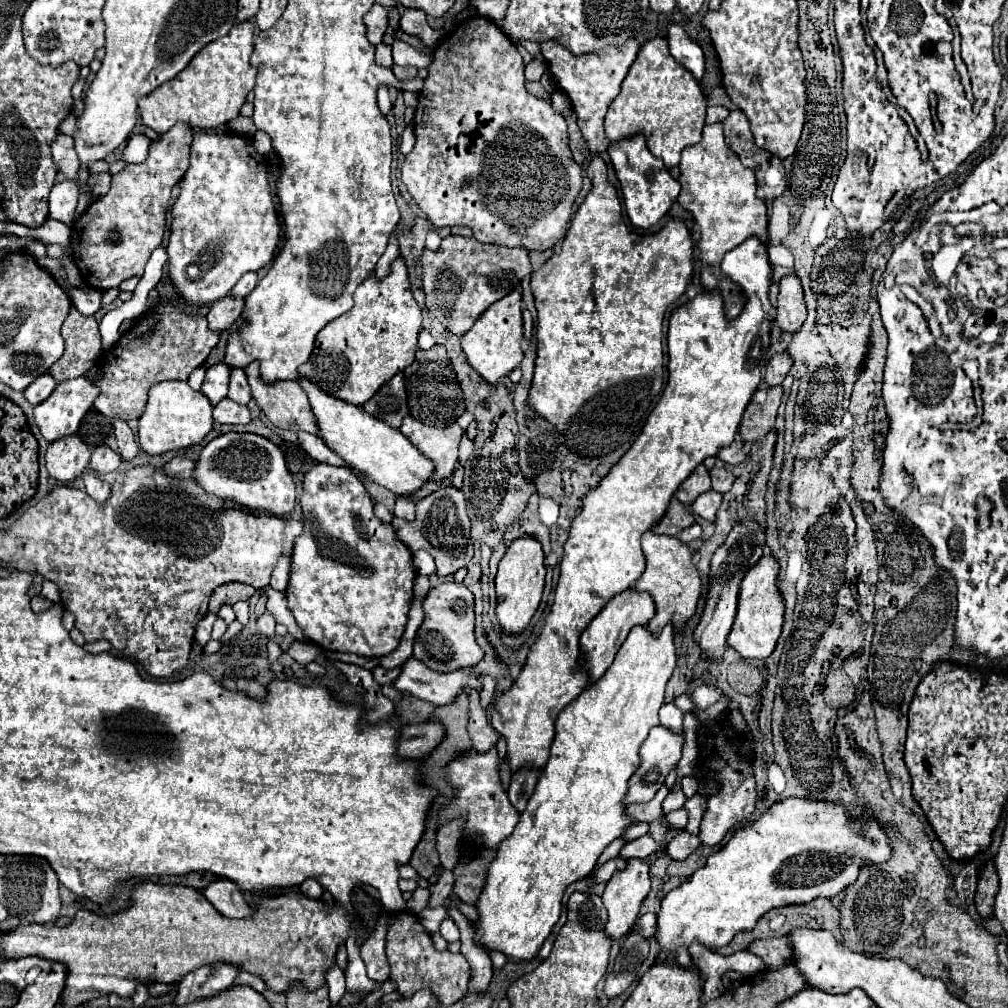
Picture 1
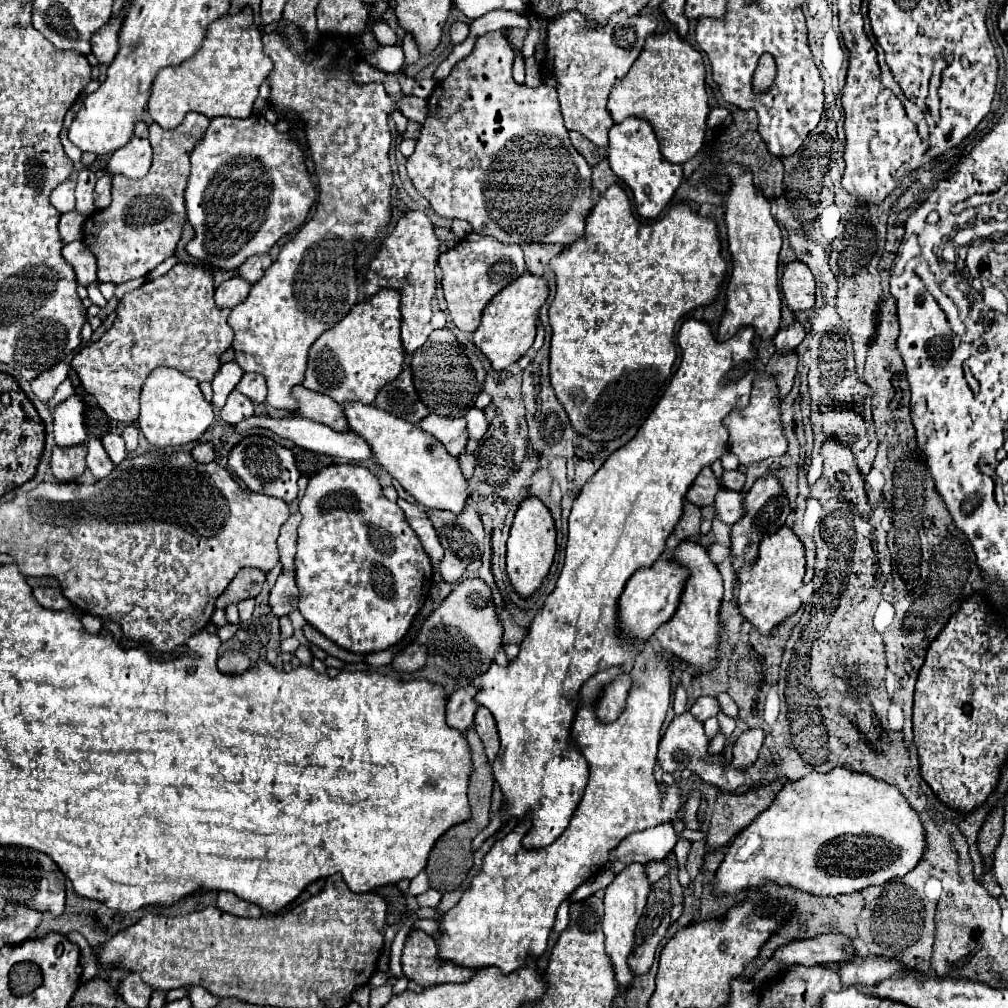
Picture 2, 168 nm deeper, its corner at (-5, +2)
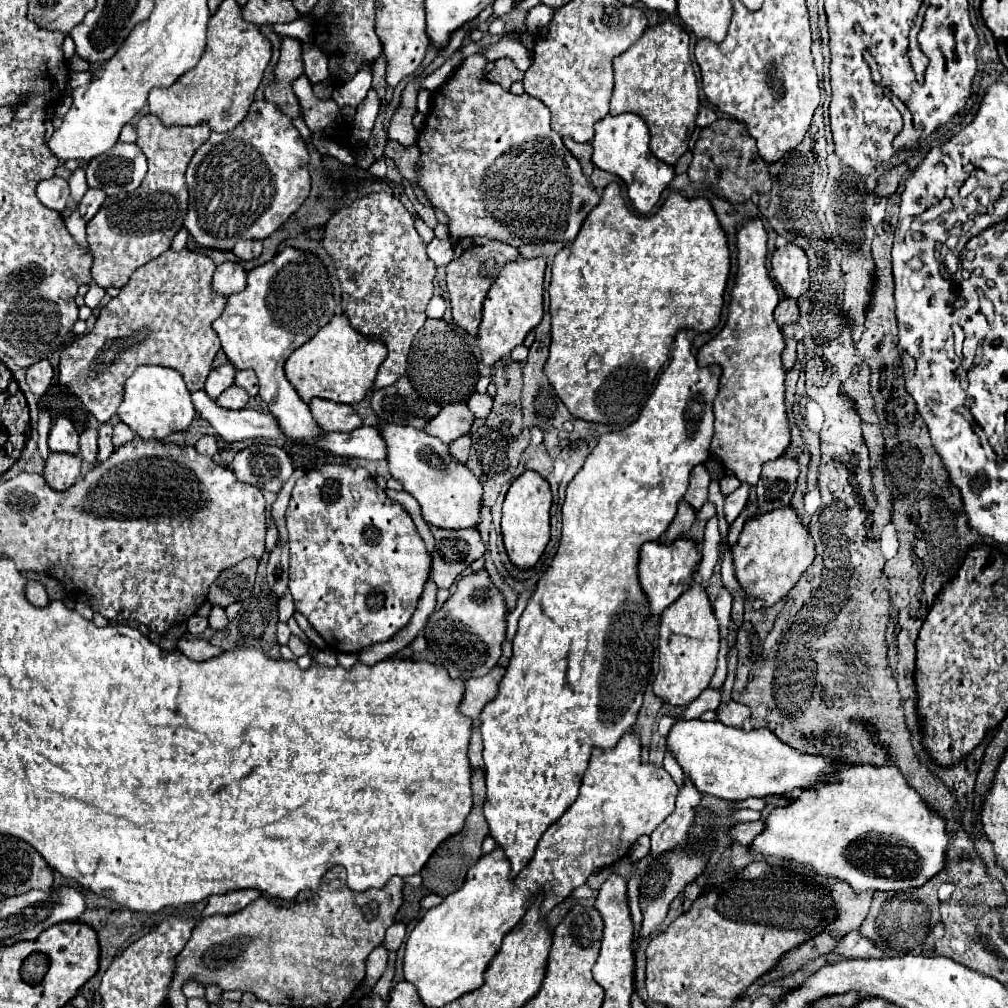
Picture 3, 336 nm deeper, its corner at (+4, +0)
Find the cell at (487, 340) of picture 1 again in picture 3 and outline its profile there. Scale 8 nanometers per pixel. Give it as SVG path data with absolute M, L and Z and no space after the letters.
M545 257L517 259L505 265L505 271L497 277L495 285L483 303L483 319L477 333L477 345L481 349L481 359L487 367L493 367L505 355L509 355L517 345L523 343L527 333L535 329L543 317L543 273Z

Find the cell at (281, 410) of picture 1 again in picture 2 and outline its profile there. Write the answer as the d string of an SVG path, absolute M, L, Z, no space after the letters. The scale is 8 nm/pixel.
M302 385L294 387L294 397L300 401L300 409L296 411L296 415L324 423L334 431L346 431L348 429L344 407L340 403L336 403L332 397L314 393Z

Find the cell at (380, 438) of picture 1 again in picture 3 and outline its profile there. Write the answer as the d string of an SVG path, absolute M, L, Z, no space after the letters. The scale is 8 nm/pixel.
M379 423L379 435L387 445L387 465L403 489L417 499L423 519L429 525L447 529L469 529L479 523L481 509L481 483L459 461L451 457L449 447L437 437L427 435L415 427L401 427L393 423Z

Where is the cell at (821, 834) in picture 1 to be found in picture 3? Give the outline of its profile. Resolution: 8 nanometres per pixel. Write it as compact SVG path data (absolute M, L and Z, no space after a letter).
M849 765L837 773L835 781L807 787L789 805L775 807L765 819L765 829L749 845L749 853L751 857L773 855L795 867L811 867L821 879L845 881L855 891L903 891L921 887L945 867L945 845L943 819L913 793L899 767Z

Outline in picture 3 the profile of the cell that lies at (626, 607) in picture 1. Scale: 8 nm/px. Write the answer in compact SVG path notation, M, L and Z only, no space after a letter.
M677 539L677 543L671 545L661 545L661 543L645 543L639 553L639 585L651 605L651 615L661 615L671 603L675 603L691 583L691 573L695 571L697 563L701 561L699 549L687 541L687 539Z

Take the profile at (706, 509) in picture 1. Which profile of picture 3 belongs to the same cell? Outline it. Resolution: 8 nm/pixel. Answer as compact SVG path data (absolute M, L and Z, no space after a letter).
M743 483L735 493L731 493L731 495L725 497L725 507L723 507L723 511L725 511L727 523L733 523L733 521L737 519L737 515L741 513L741 509L745 507L745 501L747 501L747 497L749 497L749 487L751 487L751 485Z

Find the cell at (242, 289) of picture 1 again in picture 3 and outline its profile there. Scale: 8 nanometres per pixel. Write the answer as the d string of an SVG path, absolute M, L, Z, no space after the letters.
M237 243L237 247L233 247L233 253L241 259L241 261L255 261L263 251L261 243Z

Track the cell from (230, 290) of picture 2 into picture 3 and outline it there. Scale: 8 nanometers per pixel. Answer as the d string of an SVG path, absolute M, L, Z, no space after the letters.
M223 263L215 269L215 275L213 275L213 291L223 295L223 297L229 297L233 293L241 293L245 289L245 271L241 265L237 263Z

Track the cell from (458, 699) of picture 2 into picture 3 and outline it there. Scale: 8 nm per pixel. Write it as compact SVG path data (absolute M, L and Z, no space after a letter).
M497 665L485 677L469 679L465 683L465 695L461 699L459 713L465 715L465 717L469 717L469 719L477 719L477 715L481 713L481 709L485 707L485 703L497 693L497 683L499 683L499 679L501 679L503 673L505 673L505 669Z

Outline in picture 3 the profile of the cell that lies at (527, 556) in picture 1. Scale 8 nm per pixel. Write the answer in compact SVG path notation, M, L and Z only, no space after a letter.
M525 471L519 479L511 483L503 501L501 533L509 561L521 571L531 569L543 555L545 545L549 543L549 509L551 509L551 489L549 483L539 473Z

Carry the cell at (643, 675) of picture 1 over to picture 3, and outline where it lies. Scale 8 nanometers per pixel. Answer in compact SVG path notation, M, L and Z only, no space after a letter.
M629 729L621 735L617 745L613 749L599 749L593 747L589 767L583 775L583 783L579 789L579 795L575 803L565 811L565 815L553 823L539 841L533 859L525 865L525 869L511 879L511 863L507 861L501 847L491 851L489 855L483 855L465 877L463 887L457 893L451 893L443 899L441 905L429 909L425 917L415 925L415 929L409 933L407 947L405 947L405 959L403 959L403 971L405 981L413 983L423 1005L427 1007L443 1007L445 1003L455 1001L457 997L479 989L483 985L485 971L489 969L493 957L501 949L503 937L517 927L525 911L533 905L541 891L547 891L555 883L555 895L559 895L559 901L567 899L571 891L575 891L579 885L585 883L585 879L601 867L613 865L617 859L629 853L631 845L641 835L651 835L655 827L659 827L675 809L677 799L677 785L665 771L652 763L641 763L641 741L635 729Z

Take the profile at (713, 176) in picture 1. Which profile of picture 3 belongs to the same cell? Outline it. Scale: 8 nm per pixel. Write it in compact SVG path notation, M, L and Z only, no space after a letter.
M759 217L755 219L743 219L737 223L737 277L735 277L735 285L731 289L731 299L729 299L729 317L725 327L709 341L705 343L699 353L697 359L701 365L713 365L719 363L723 367L723 377L721 377L721 387L719 387L719 395L713 403L713 411L715 411L715 435L713 435L713 443L711 443L711 455L717 457L717 461L723 463L725 469L731 469L735 473L735 477L741 483L751 483L757 485L759 473L761 473L761 465L767 461L773 461L777 457L783 455L783 451L789 445L789 421L785 415L785 371L781 367L781 351L783 351L783 335L781 329L777 327L775 319L773 319L773 311L779 303L779 293L767 273L767 231L761 223Z

